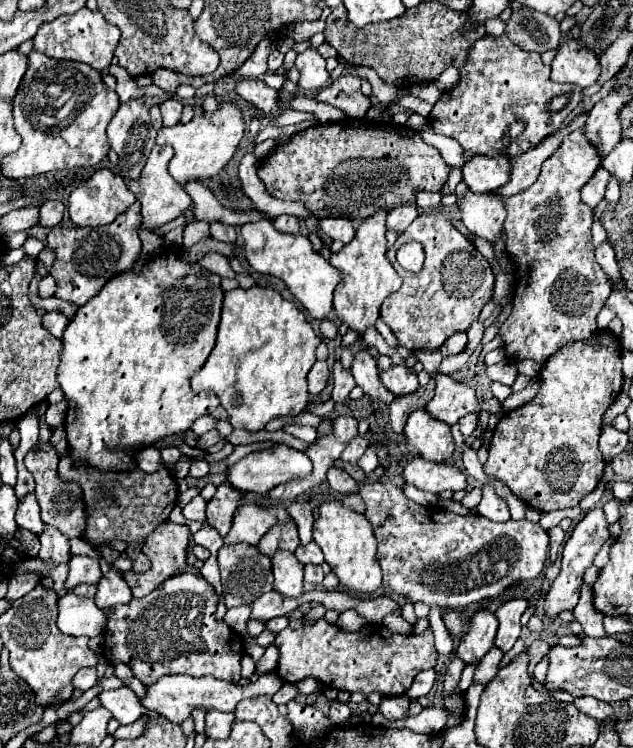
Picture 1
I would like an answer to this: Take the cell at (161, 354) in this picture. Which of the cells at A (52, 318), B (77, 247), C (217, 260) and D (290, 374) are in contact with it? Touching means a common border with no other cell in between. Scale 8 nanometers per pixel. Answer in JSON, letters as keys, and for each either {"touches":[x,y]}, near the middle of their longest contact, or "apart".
{"A":{"touches":[64,328]},"B":{"touches":[103,286]},"C":{"touches":[209,269]},"D":{"touches":[208,356]}}

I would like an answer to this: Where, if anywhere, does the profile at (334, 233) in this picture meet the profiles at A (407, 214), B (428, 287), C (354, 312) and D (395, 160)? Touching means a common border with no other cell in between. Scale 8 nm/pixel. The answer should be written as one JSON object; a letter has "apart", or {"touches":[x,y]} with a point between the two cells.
{"A":"apart","B":"apart","C":{"touches":[353,236]},"D":{"touches":[340,216]}}

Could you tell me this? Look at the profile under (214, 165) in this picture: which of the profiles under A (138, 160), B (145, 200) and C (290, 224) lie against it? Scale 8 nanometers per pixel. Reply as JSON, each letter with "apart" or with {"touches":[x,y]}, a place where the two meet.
{"A":{"touches":[155,137]},"B":{"touches":[169,163]},"C":"apart"}

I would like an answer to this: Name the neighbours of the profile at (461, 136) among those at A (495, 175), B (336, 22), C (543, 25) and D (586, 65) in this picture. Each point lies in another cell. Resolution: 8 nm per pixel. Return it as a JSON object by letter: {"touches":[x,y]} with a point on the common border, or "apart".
{"A":{"touches":[488,155]},"B":{"touches":[470,48]},"C":{"touches":[519,46]},"D":{"touches":[564,82]}}

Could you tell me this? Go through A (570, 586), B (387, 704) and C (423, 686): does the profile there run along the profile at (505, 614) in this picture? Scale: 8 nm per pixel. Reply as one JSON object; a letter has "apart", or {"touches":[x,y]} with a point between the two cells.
{"A":"apart","B":"apart","C":"apart"}

